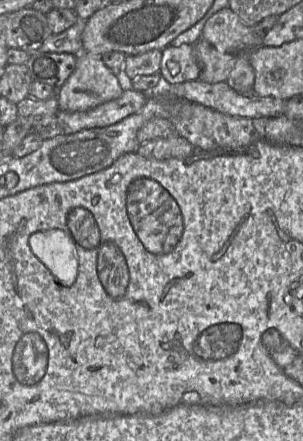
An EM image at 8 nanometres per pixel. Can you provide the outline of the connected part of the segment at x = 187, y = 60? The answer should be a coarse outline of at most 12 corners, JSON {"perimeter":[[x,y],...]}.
{"perimeter":[[193,46],[162,50],[159,74],[169,84],[195,81]]}

